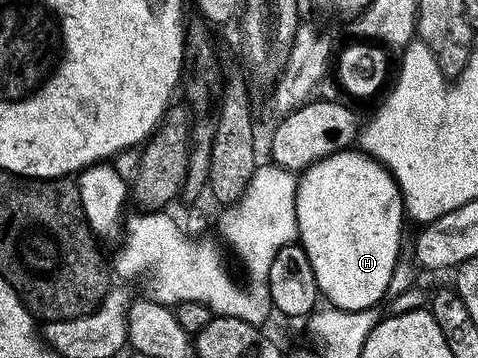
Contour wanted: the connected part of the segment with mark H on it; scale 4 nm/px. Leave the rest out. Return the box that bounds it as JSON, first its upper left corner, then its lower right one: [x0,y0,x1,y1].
[296,150,406,312]

